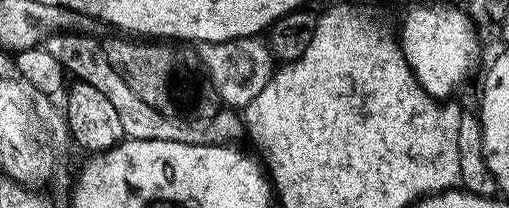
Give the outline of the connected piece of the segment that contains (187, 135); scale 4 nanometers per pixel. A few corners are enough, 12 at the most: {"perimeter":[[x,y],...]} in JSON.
{"perimeter":[[89,33],[43,46],[74,80],[95,85],[128,138],[229,145],[243,135],[218,110],[200,125],[161,115],[111,69]]}

